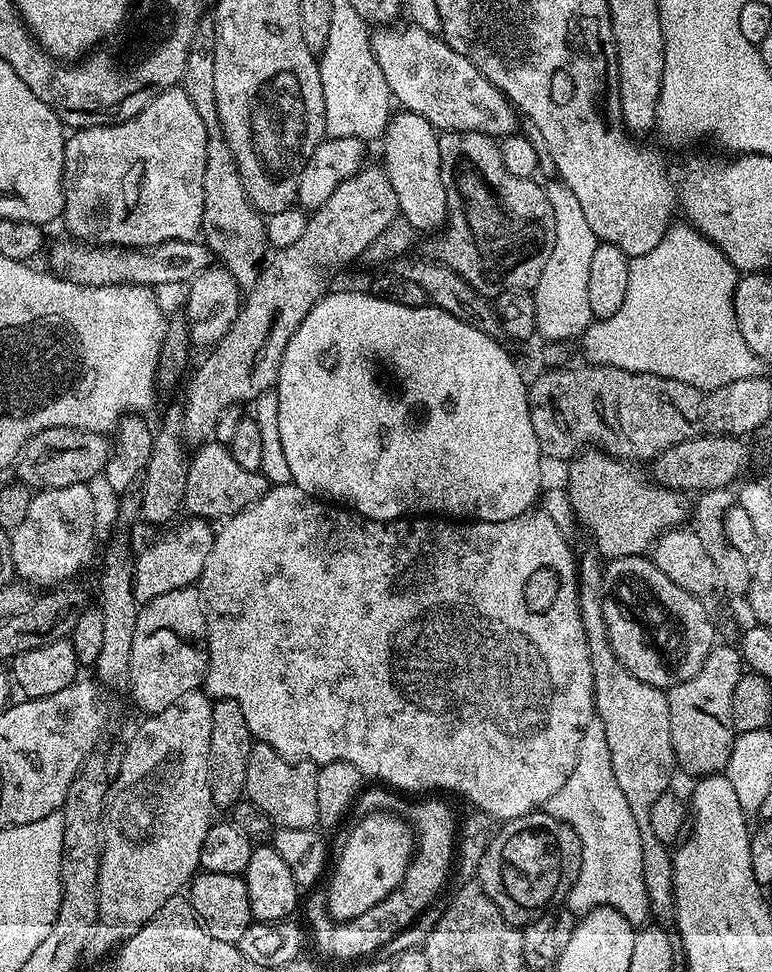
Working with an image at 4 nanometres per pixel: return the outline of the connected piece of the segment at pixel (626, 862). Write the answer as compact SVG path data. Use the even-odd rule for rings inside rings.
M599 722L588 724L578 746L578 762L562 790L554 794L544 803L543 811L549 812L554 818L569 824L578 834L582 846L582 866L578 870L578 878L566 897L566 907L571 912L583 914L595 908L613 908L624 915L634 926L649 923L650 909L646 882L642 874L642 838L638 830L638 822L634 822L634 814L630 814L630 805L622 790L618 790L618 782L614 778L614 766L610 766L610 745L606 742L606 730Z

